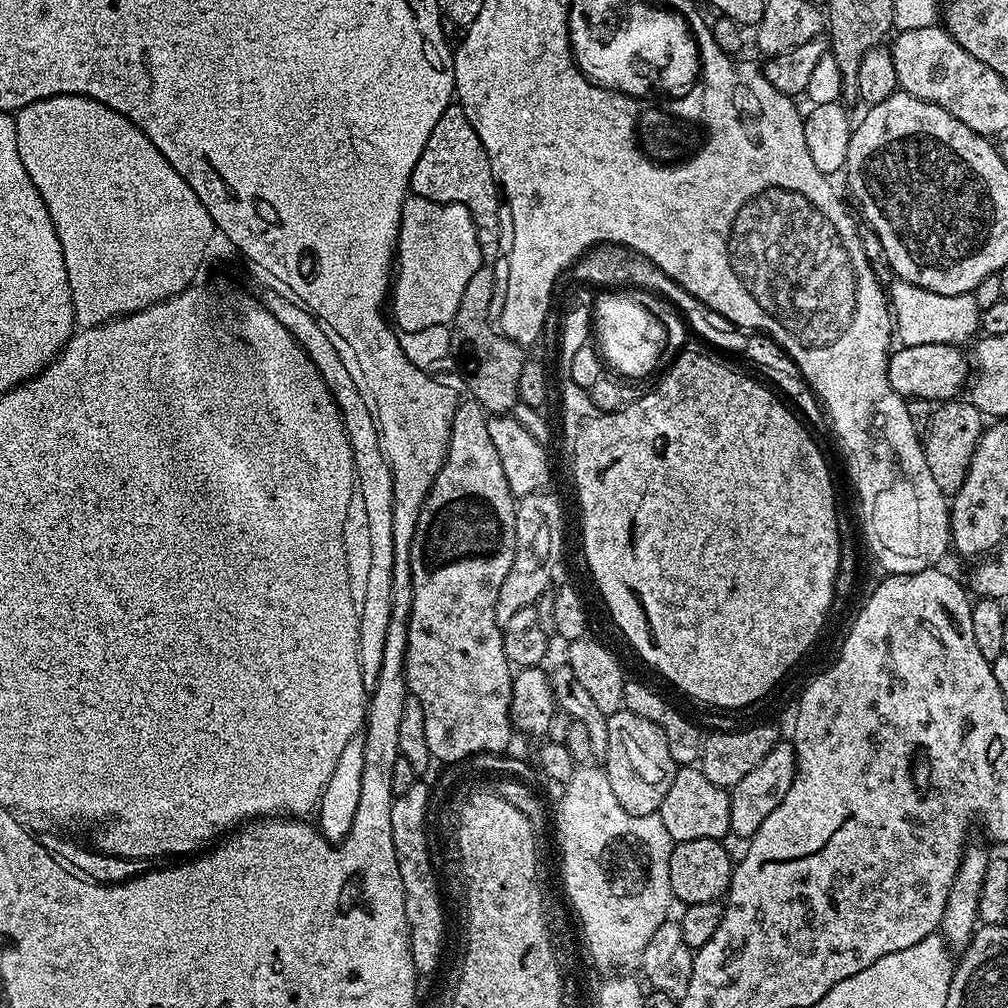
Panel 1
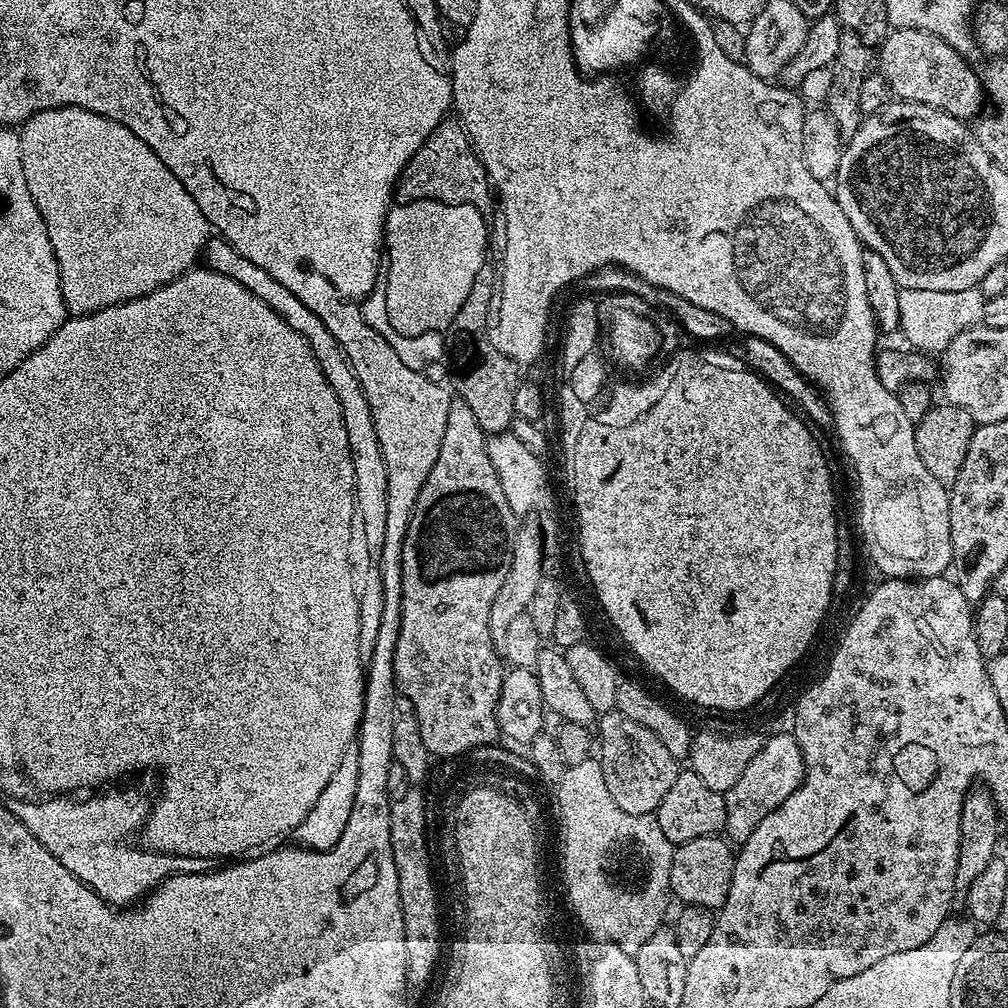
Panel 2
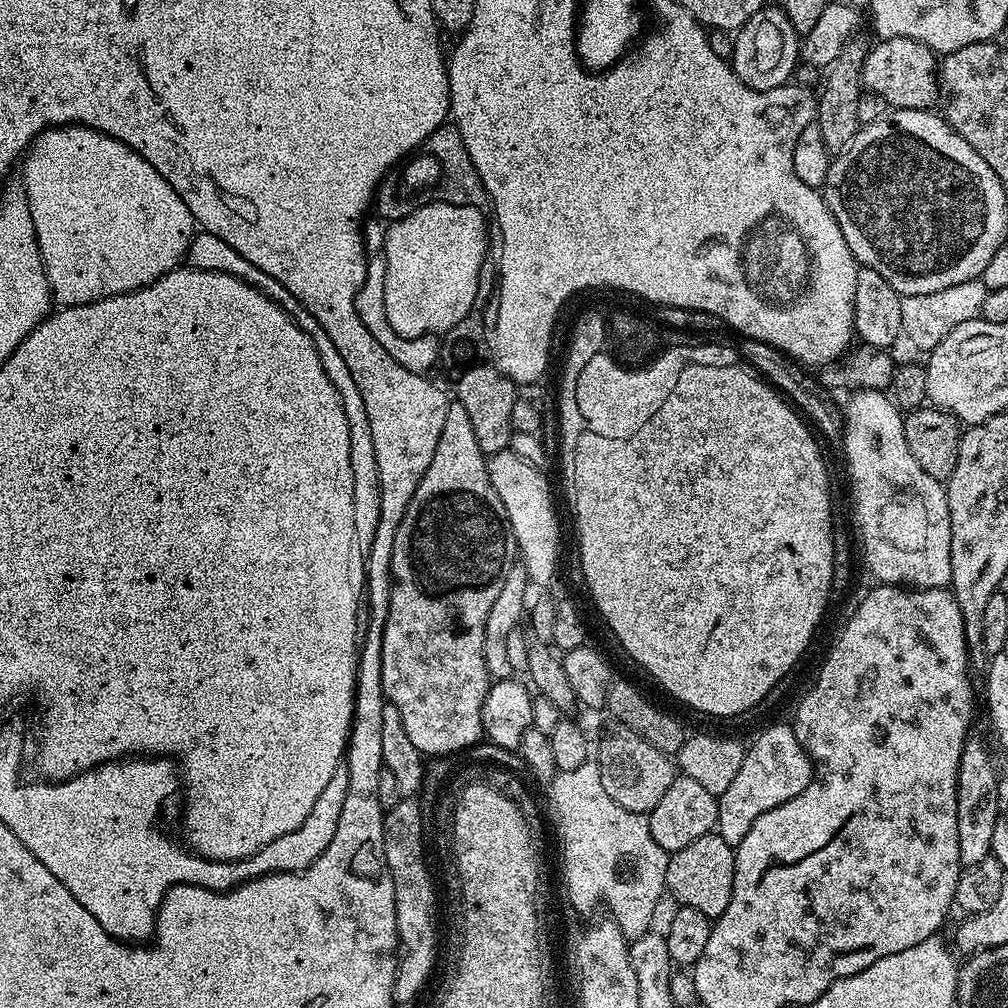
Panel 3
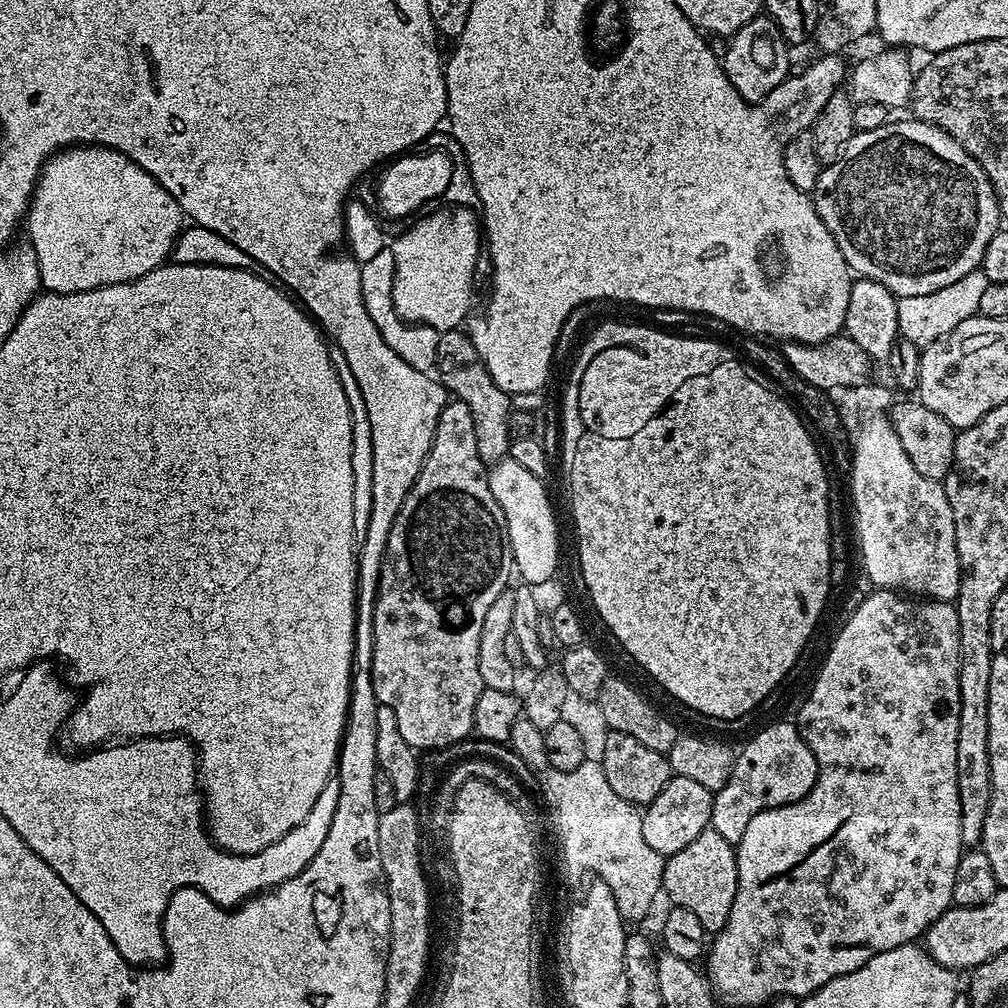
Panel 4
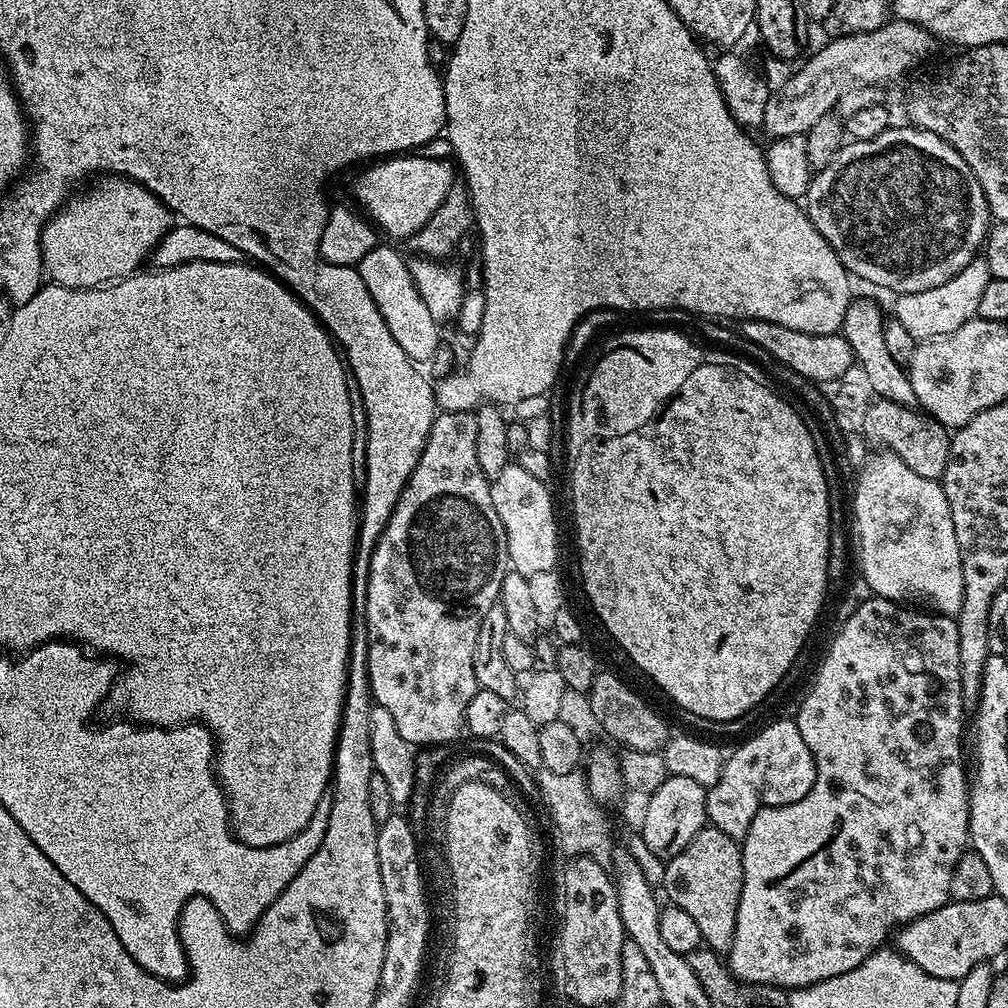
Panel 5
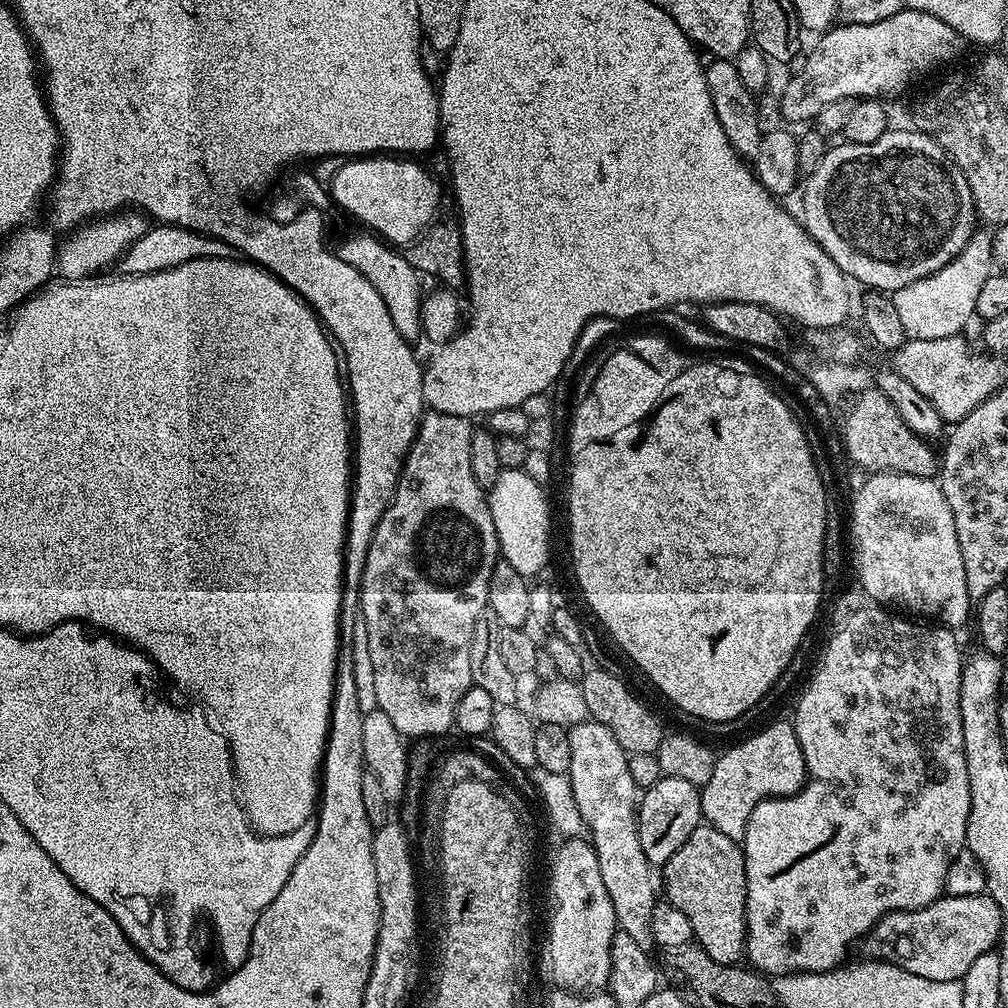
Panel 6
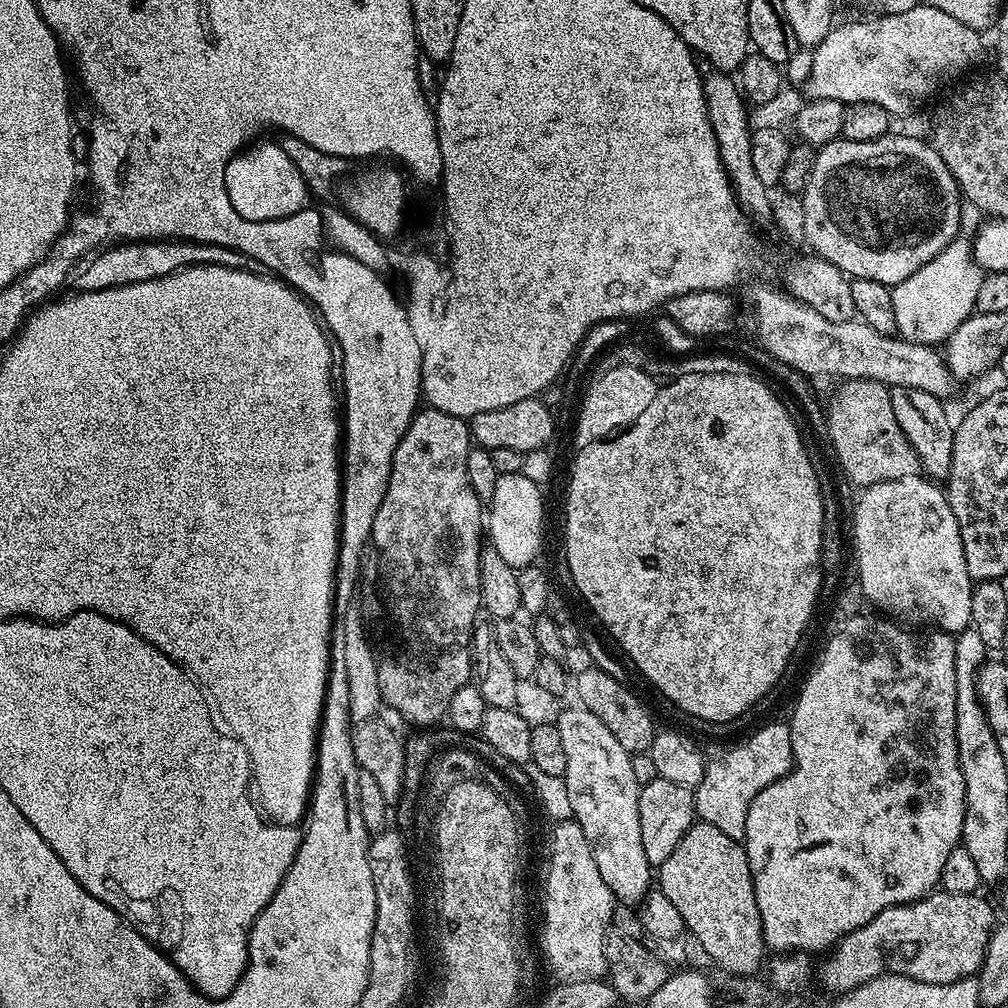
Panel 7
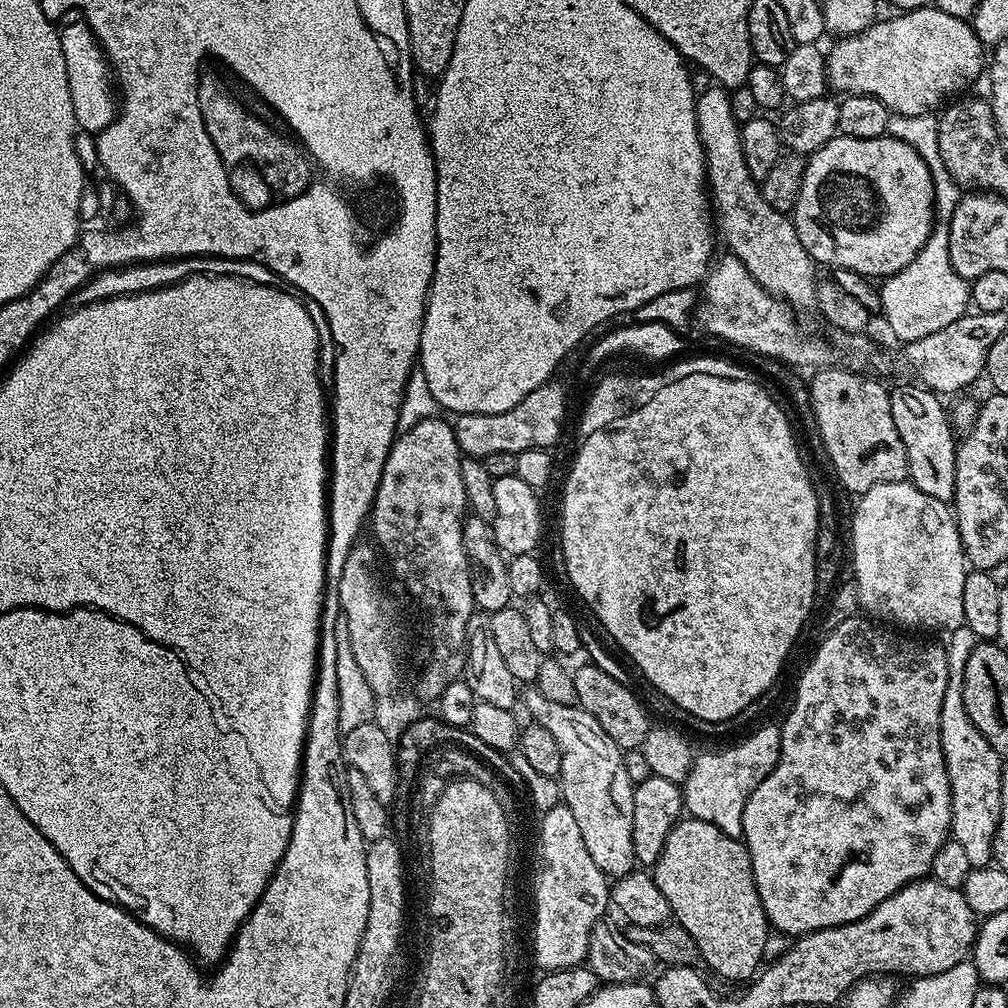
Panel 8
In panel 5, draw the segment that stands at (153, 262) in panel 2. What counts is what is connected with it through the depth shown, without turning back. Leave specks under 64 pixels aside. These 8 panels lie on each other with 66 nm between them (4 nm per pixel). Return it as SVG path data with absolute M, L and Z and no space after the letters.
M111 174L101 180L97 188L65 200L40 231L44 270L53 284L99 288L131 276L174 226L174 214L168 206L137 180Z

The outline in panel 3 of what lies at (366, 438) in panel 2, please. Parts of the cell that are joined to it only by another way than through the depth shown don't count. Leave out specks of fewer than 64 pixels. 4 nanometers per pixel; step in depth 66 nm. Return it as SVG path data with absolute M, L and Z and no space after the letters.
M203 230L197 231L188 247L186 264L189 268L230 274L239 280L245 280L248 284L253 284L258 291L266 294L272 301L280 305L305 334L311 336L314 346L318 350L322 368L326 370L326 376L330 378L330 382L334 382L334 390L338 390L338 394L342 398L342 406L346 410L346 422L350 426L350 470L354 470L355 529L358 533L359 545L362 549L367 550L374 542L374 530L378 530L378 518L381 508L385 507L386 496L385 493L384 496L380 493L382 473L378 470L378 458L374 458L374 434L370 434L370 418L366 418L366 405L362 403L362 393L359 392L354 377L346 367L349 357L344 356L342 350L338 350L338 346L334 346L334 342L330 342L330 334L326 334L326 330L318 322L318 318L314 314L310 314L308 307L296 297L295 292L286 290L286 286L282 286L282 282L278 282L278 278L273 278L271 274L266 274L266 270L254 266L254 262L250 262L250 258L242 258L242 254L238 254L238 250L234 250L234 246L230 246L230 242L222 242L222 238L218 238L218 234L210 234Z

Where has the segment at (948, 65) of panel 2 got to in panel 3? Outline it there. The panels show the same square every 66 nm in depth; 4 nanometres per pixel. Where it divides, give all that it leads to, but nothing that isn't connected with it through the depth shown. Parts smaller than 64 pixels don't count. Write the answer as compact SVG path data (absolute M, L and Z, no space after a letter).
M890 38L880 40L876 45L868 48L868 56L862 66L861 85L867 91L878 94L878 98L886 98L889 109L898 108L922 108L925 110L933 107L936 99L941 99L942 85L938 79L938 56L931 48L927 48L922 42L914 42L914 38Z

